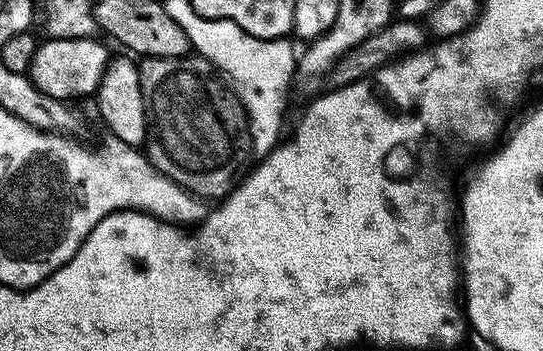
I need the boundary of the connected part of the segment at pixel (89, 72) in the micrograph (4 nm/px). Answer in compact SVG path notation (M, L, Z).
M96 37L87 38L55 38L49 42L42 41L35 52L35 60L31 62L27 77L37 85L41 91L52 98L74 100L84 94L96 95L97 86L109 67L111 53Z

